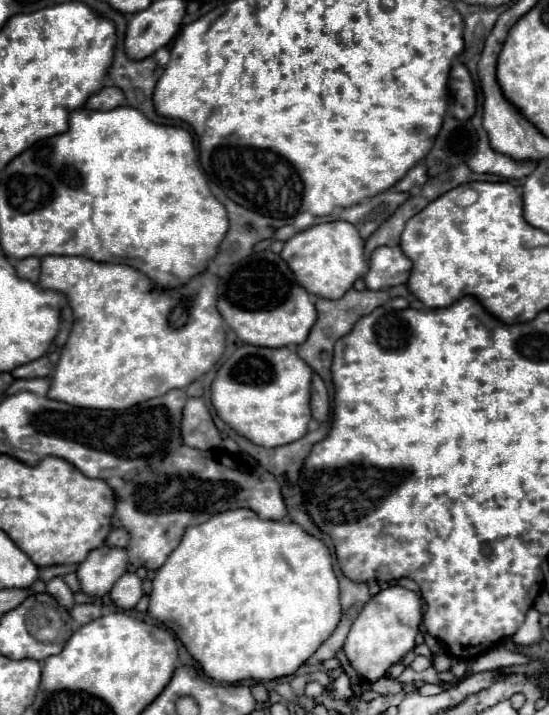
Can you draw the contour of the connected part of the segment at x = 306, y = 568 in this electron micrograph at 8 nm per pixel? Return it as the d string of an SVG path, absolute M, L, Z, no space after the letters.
M235 509L235 511L225 511L219 515L213 515L203 525L185 529L179 547L167 557L163 567L159 567L153 577L153 589L149 595L147 613L151 619L155 619L163 625L171 625L175 629L177 637L181 639L181 643L185 645L189 655L199 663L199 667L203 669L203 673L209 679L213 679L217 683L233 685L233 683L247 681L247 679L271 681L271 679L279 679L285 675L293 675L317 651L317 647L327 639L327 635L331 635L331 631L337 627L337 623L341 619L341 605L339 605L339 585L337 585L337 577L333 573L331 555L329 555L329 549L319 539L307 535L299 525L295 525L291 521L263 521L253 511Z

